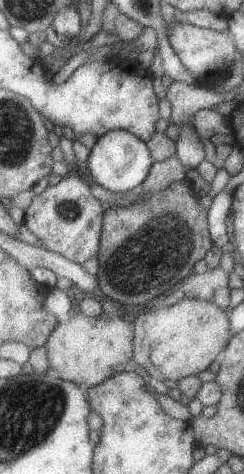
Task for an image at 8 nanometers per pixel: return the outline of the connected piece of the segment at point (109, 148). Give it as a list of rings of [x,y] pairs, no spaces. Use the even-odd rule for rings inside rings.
[[[116,130],[99,138],[92,150],[89,170],[99,185],[112,192],[128,192],[144,184],[155,163],[147,143],[128,131]]]

